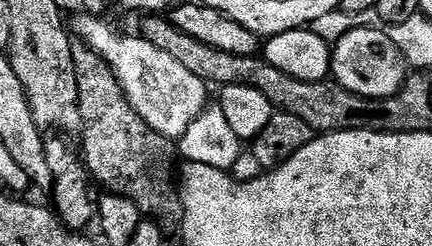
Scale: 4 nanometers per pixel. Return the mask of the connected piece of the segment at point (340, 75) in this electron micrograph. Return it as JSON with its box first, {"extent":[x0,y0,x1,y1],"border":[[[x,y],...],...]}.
{"extent":[330,28,408,99],"border":[[[355,28],[333,44],[330,69],[333,82],[337,83],[339,87],[342,87],[345,91],[350,91],[353,95],[363,95],[366,99],[392,97],[401,89],[408,78],[408,64],[402,57],[401,49],[392,45],[392,41],[388,41],[384,31],[376,31],[370,28]]]}

